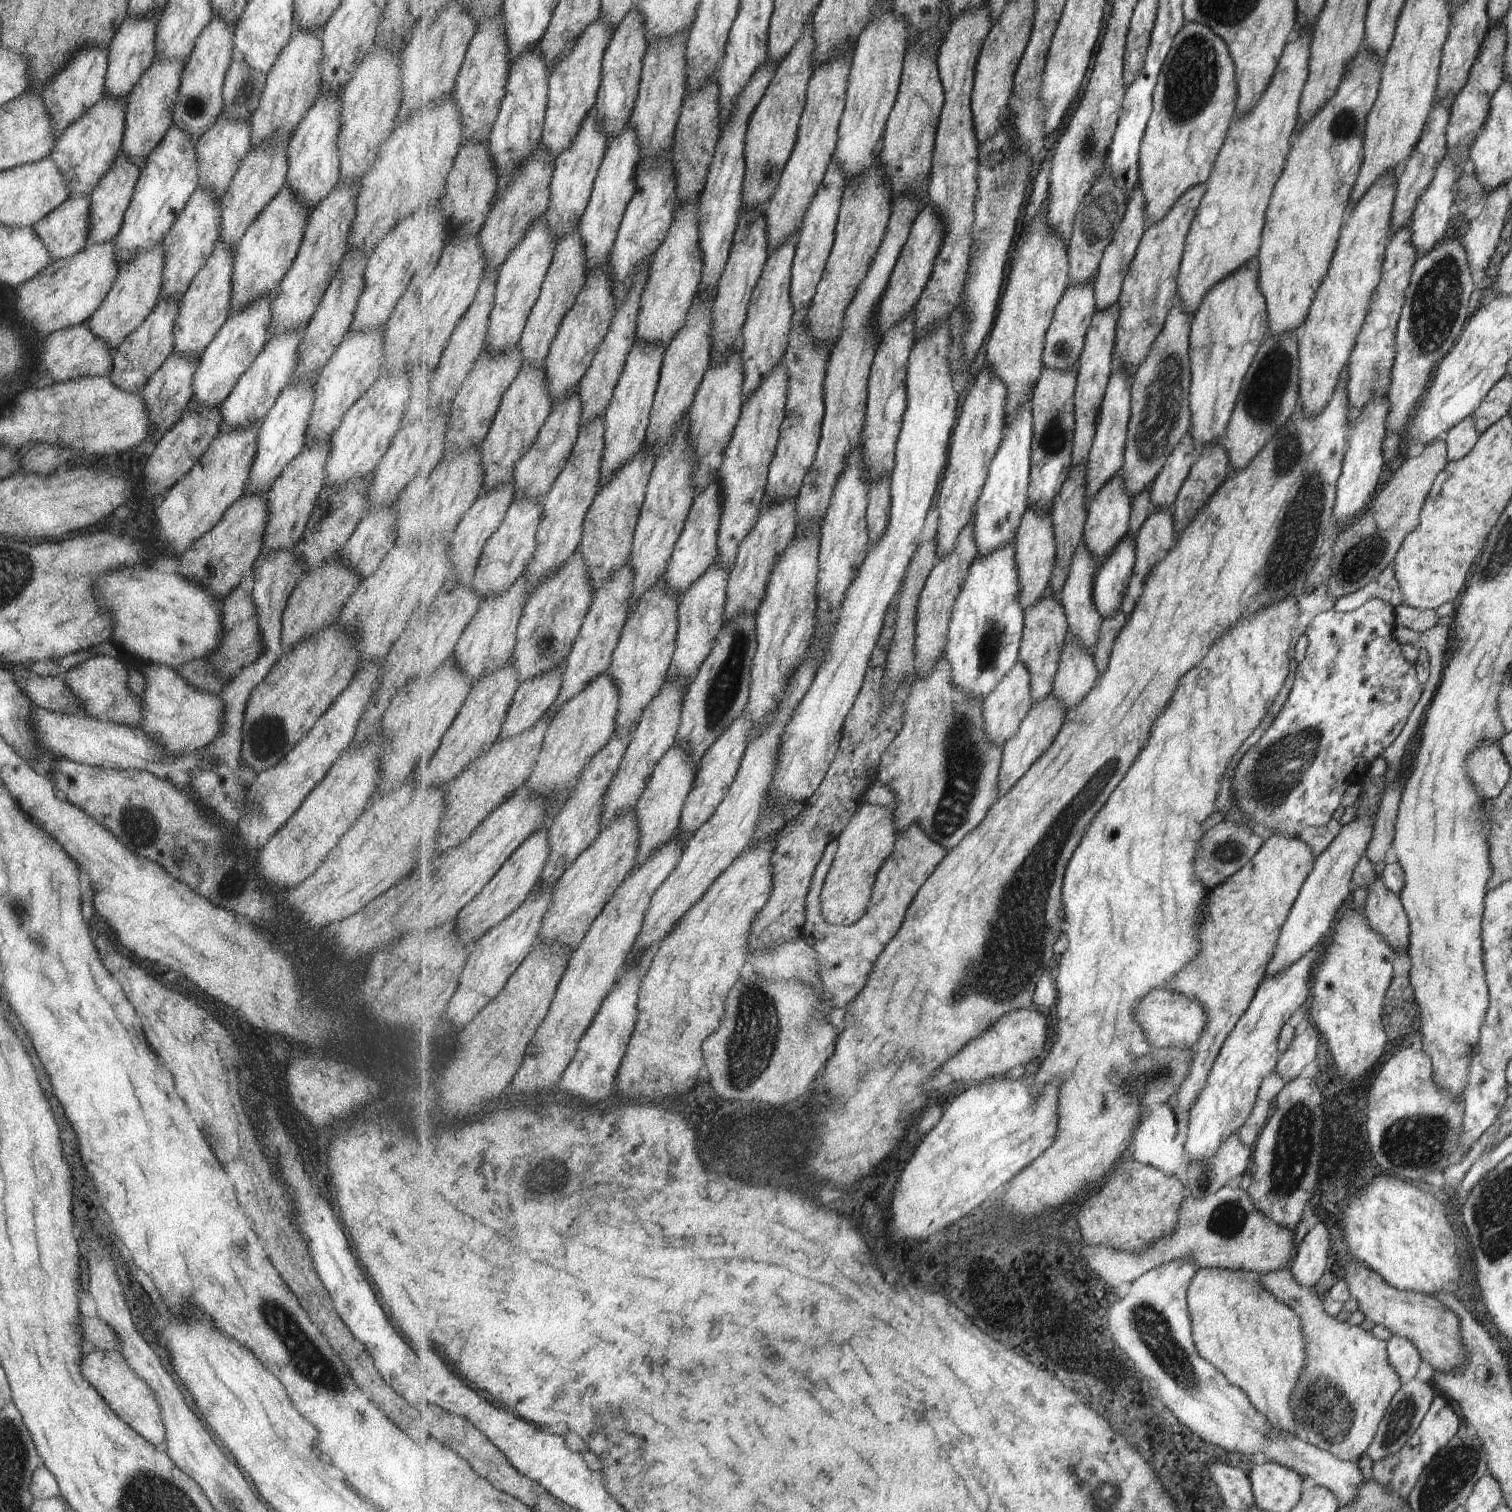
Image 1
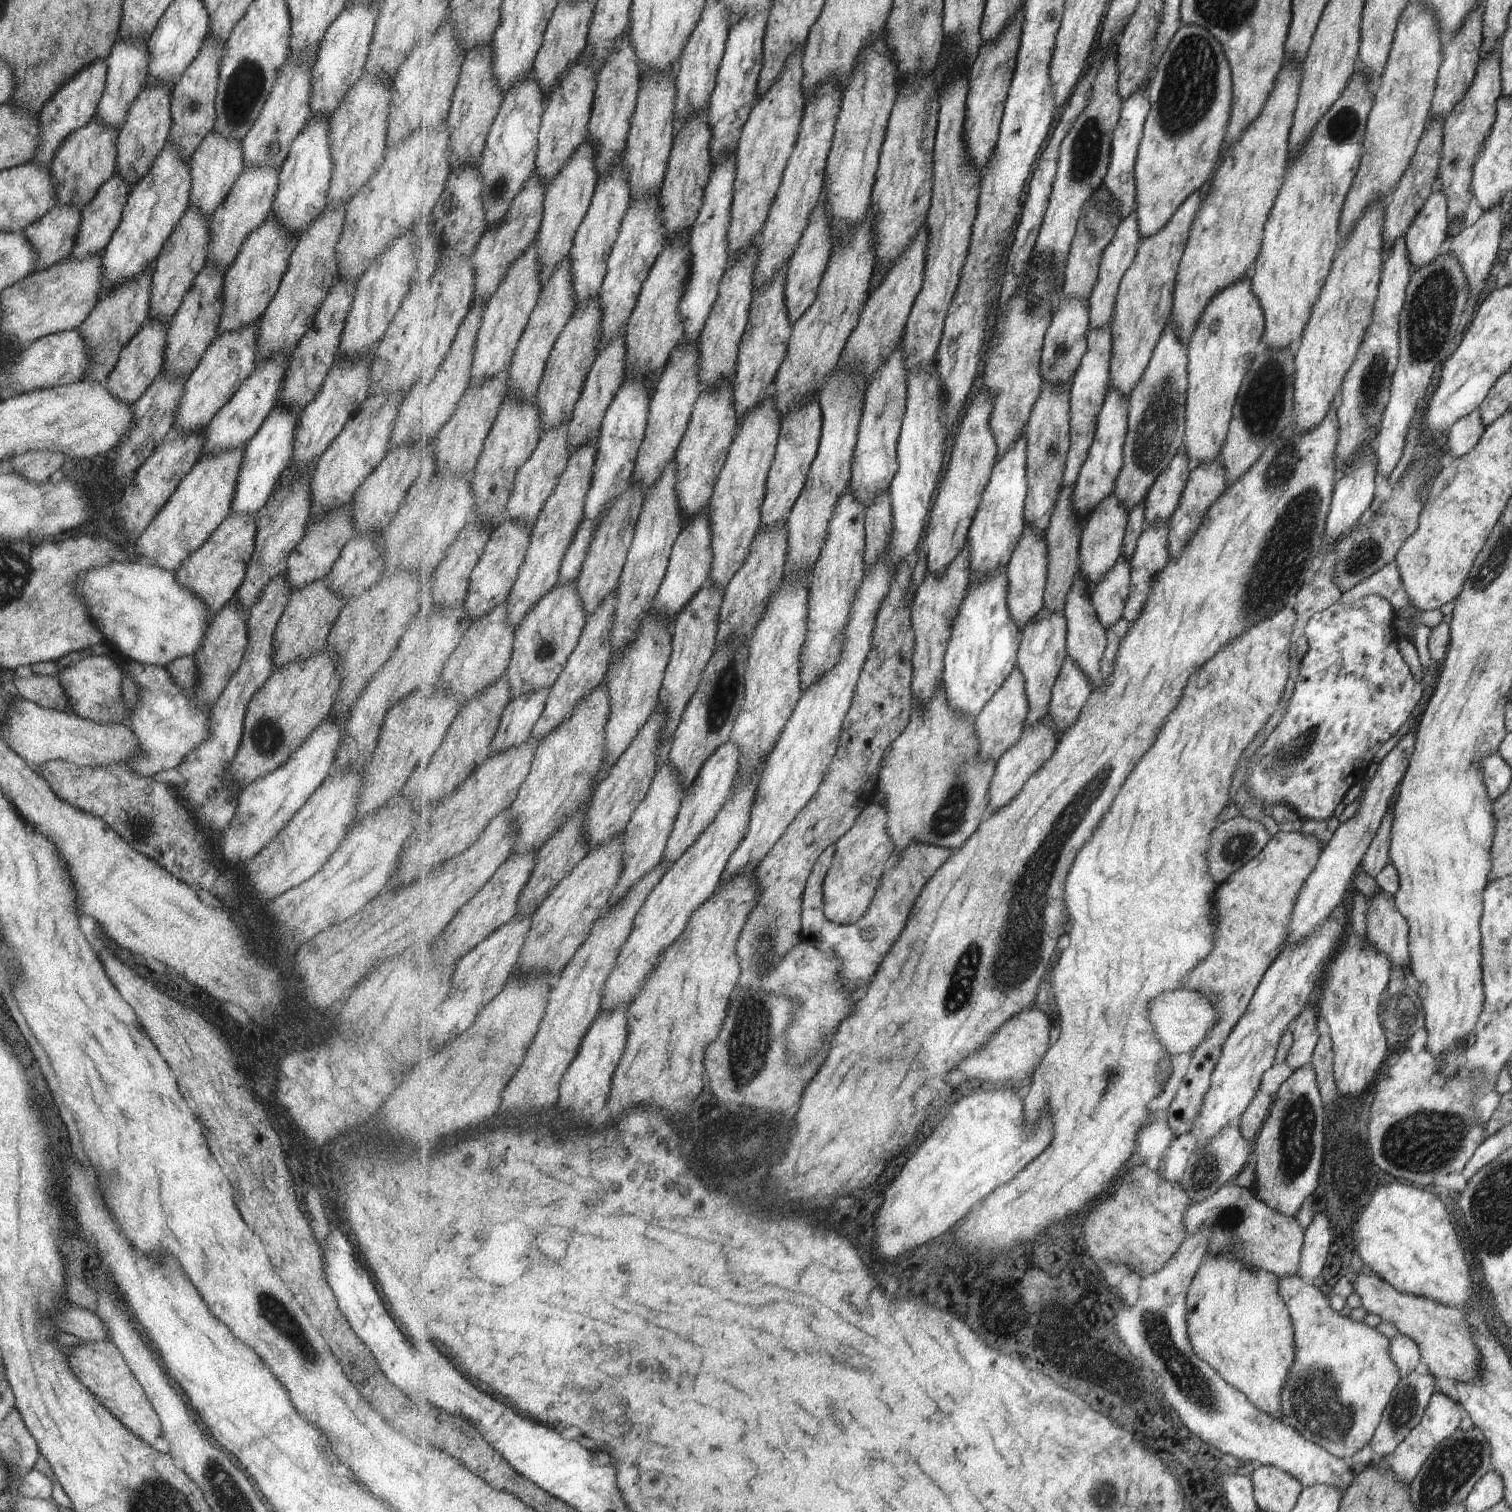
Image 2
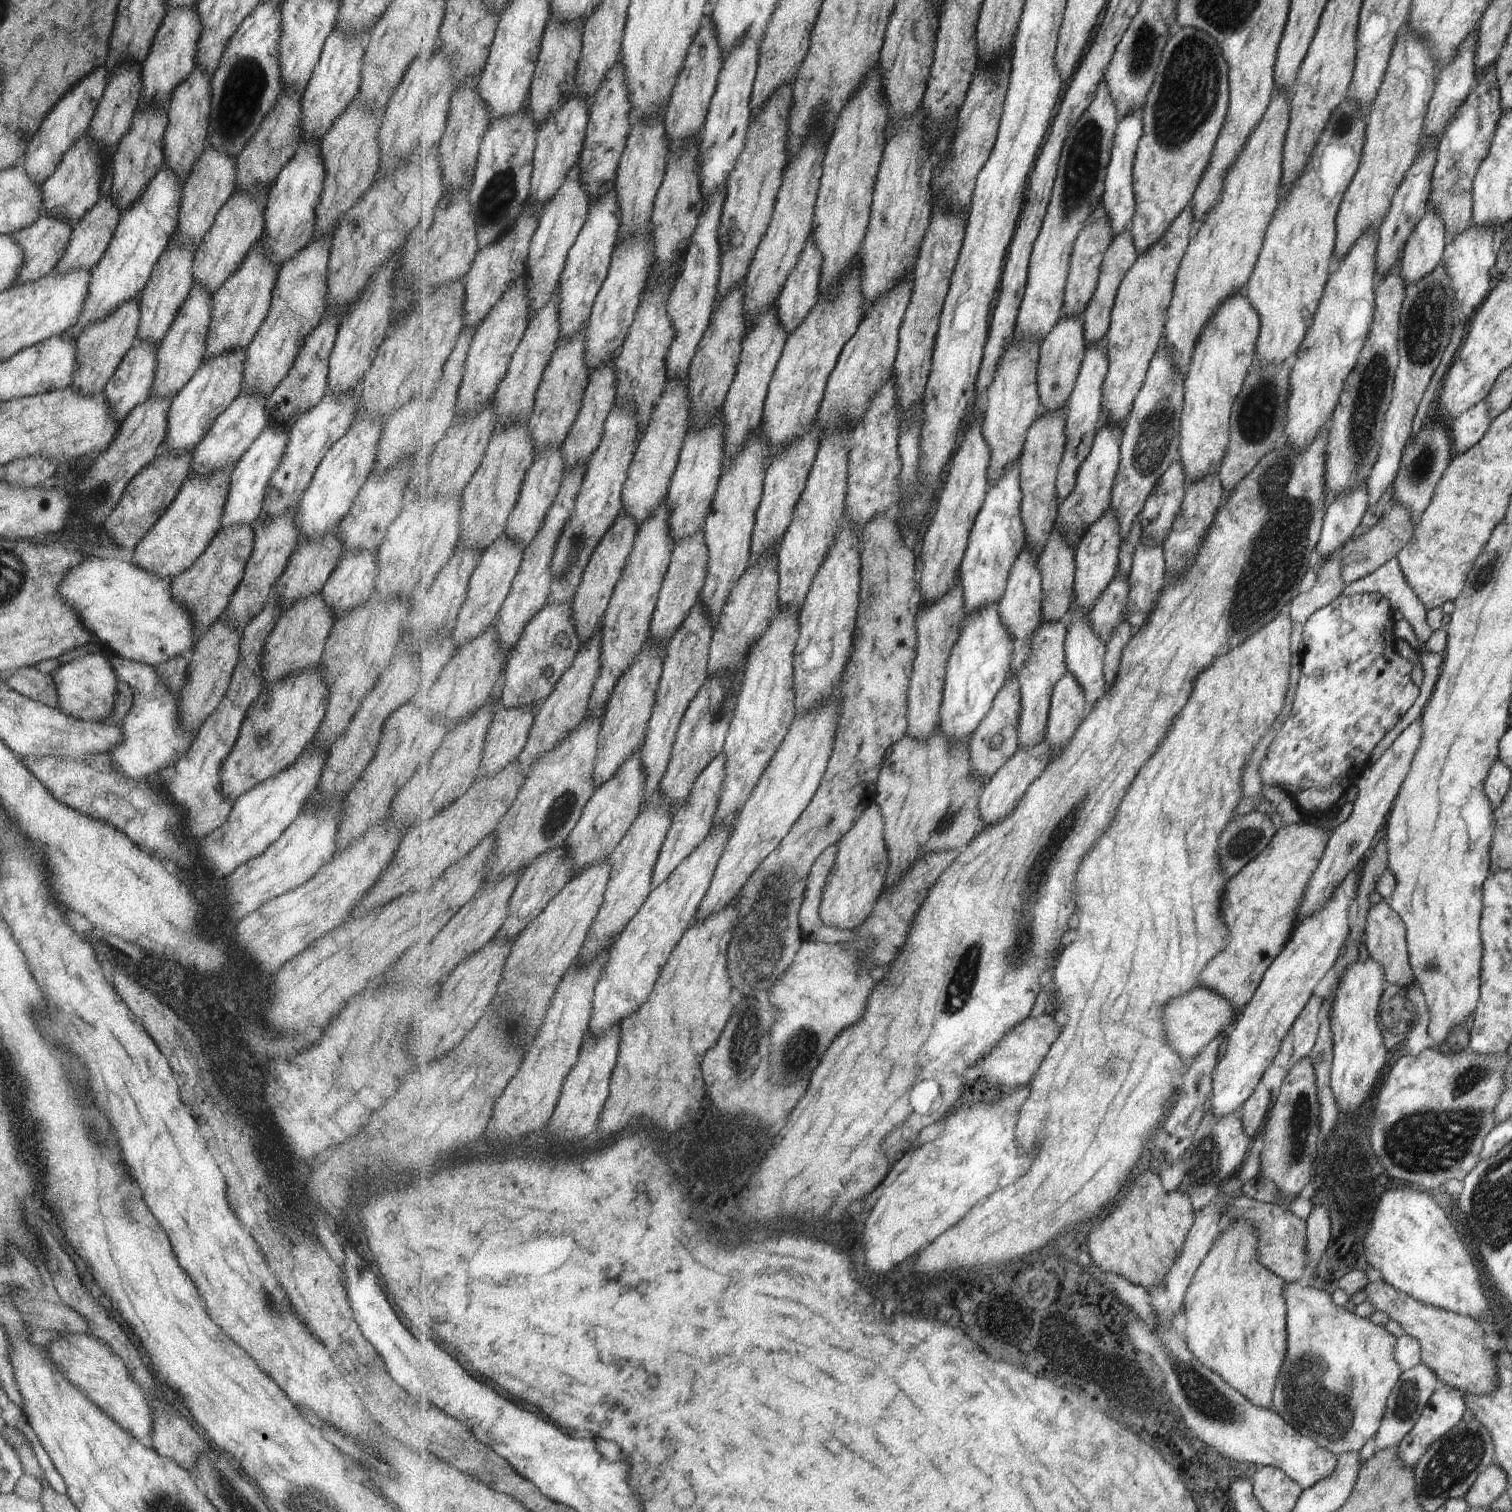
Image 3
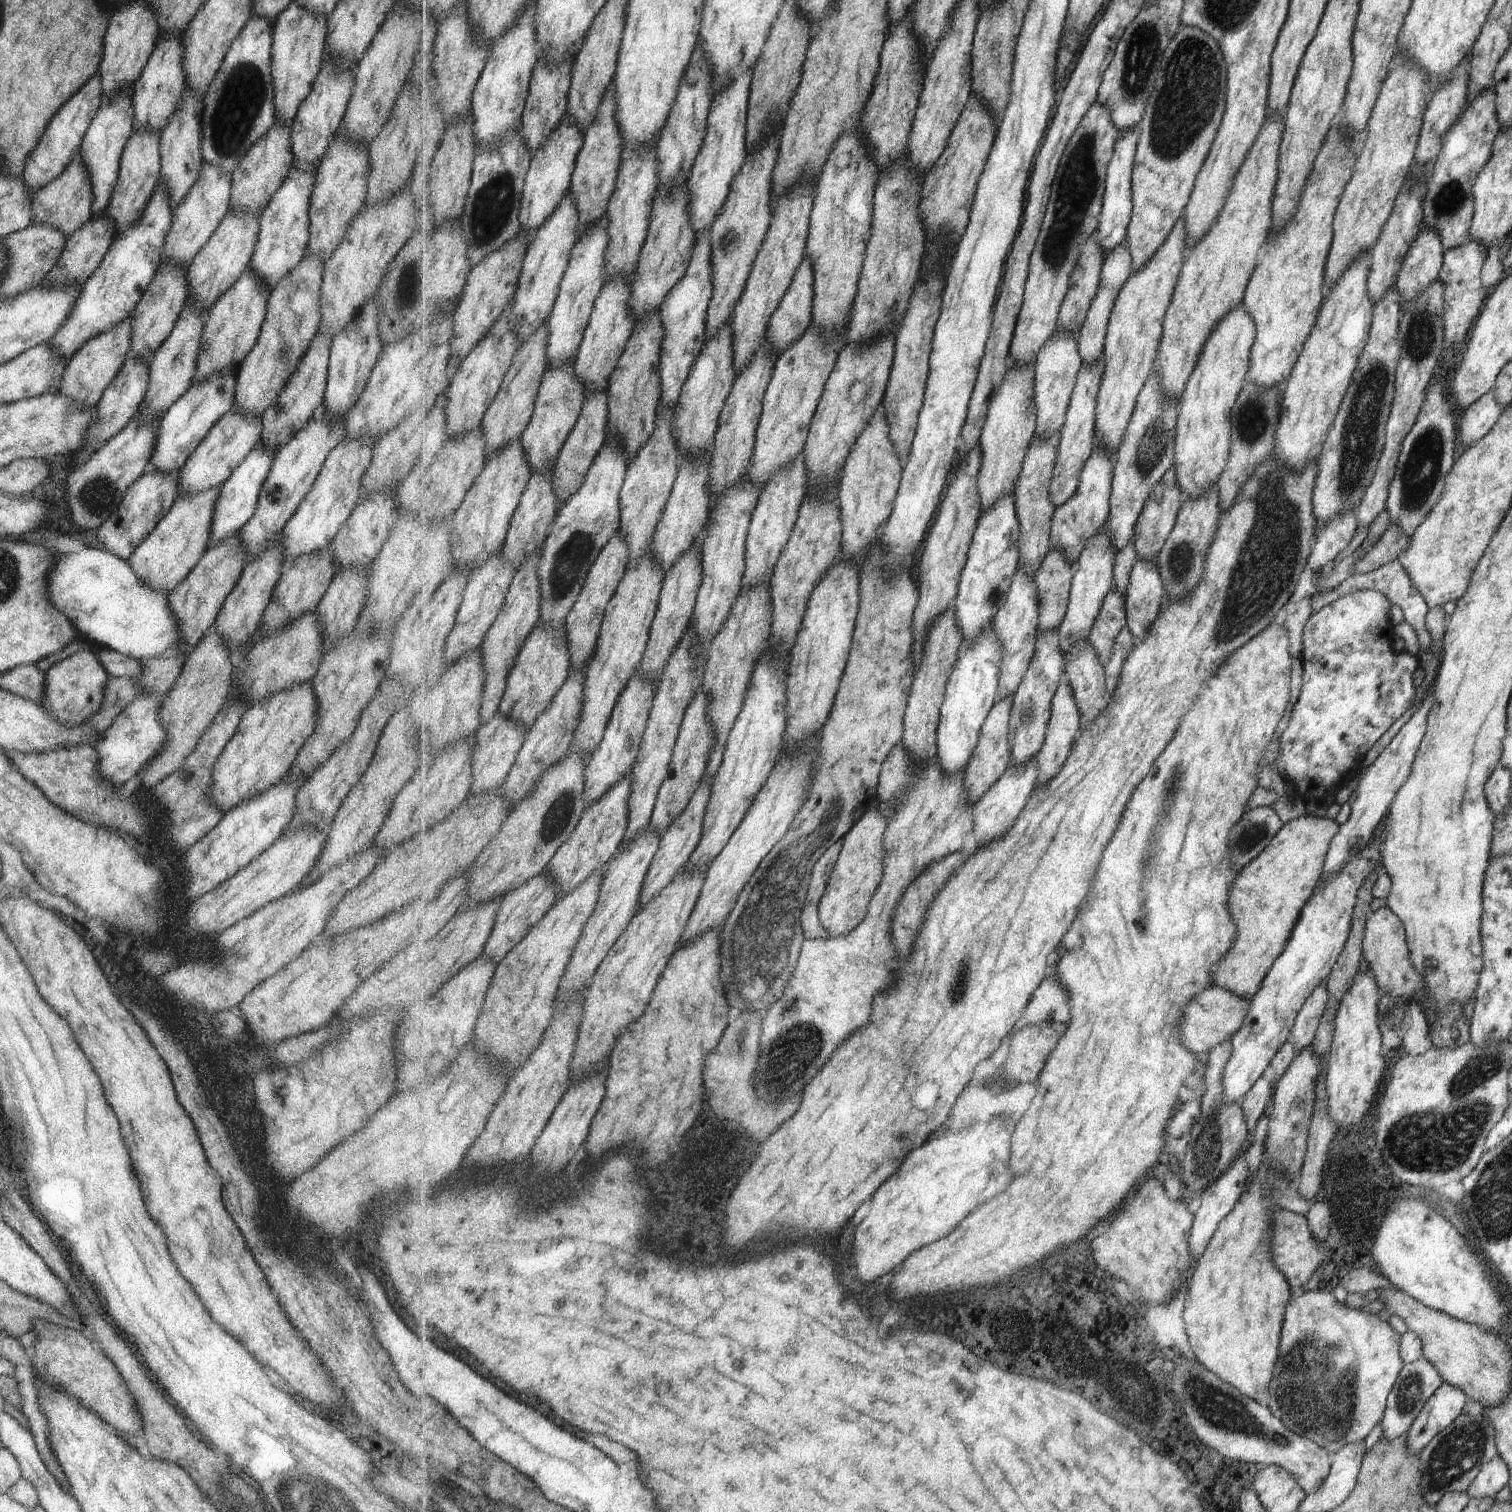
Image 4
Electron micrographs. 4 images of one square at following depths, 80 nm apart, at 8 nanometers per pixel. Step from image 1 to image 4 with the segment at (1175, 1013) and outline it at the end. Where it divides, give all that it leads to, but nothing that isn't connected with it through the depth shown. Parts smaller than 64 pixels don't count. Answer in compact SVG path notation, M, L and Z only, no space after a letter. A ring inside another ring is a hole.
M1210 987L1199 992L1187 1006L1181 1022L1181 1044L1200 1057L1206 1056L1223 1040L1229 1041L1233 1032L1241 1027L1245 1014L1248 1012L1249 1000L1241 1000L1225 989Z

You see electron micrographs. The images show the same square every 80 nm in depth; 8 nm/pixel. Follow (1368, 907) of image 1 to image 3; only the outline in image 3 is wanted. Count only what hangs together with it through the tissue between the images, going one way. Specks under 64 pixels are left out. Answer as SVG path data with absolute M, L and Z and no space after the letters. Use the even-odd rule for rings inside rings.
M1383 900L1378 905L1372 905L1366 914L1364 933L1364 945L1368 956L1372 961L1380 964L1382 977L1385 984L1395 984L1403 990L1414 982L1409 963L1408 950L1404 939L1404 924L1391 908L1387 900Z

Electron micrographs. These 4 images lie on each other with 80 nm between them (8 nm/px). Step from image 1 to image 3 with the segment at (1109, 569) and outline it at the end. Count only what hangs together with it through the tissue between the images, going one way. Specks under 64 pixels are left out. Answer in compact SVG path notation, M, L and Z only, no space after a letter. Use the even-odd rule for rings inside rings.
M1118 572L1091 611L1089 619L1093 630L1105 646L1108 646L1112 636L1126 621L1130 588L1129 578Z

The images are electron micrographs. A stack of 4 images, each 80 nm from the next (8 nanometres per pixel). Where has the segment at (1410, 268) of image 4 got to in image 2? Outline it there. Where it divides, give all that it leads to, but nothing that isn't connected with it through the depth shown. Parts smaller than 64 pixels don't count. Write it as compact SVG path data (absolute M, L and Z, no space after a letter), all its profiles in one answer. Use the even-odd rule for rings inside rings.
M1433 188L1404 234L1411 272L1428 265L1444 252L1448 223L1445 197Z

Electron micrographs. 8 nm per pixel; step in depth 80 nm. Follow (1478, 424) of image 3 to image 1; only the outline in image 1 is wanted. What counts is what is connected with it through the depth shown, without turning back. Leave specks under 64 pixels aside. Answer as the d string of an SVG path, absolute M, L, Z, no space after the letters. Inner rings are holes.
M1465 417L1461 422L1454 424L1442 438L1446 446L1446 460L1456 461L1473 448L1479 434L1474 427L1473 419Z

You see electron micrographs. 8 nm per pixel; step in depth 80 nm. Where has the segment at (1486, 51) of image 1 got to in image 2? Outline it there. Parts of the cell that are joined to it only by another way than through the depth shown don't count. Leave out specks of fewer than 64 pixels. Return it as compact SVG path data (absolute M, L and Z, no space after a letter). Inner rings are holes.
M1498 42L1493 53L1481 57L1469 88L1442 122L1442 147L1434 189L1445 197L1449 223L1453 220L1459 222L1459 218L1464 217L1467 204L1472 197L1470 193L1472 166L1481 152L1482 144L1489 134L1495 118L1495 103L1497 97L1501 96L1499 49Z

